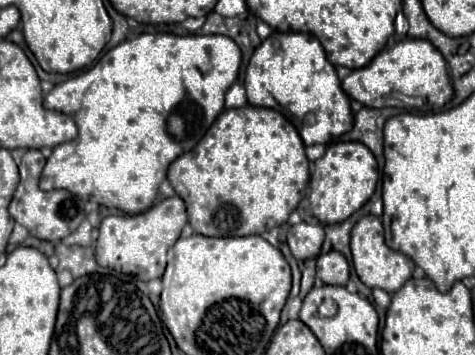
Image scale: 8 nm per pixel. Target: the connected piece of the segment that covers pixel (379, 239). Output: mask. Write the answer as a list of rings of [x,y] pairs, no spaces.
[[[371,214],[361,218],[355,224],[355,228],[351,232],[351,252],[353,252],[353,266],[355,266],[355,272],[361,278],[361,282],[369,288],[381,288],[389,294],[397,292],[411,278],[411,274],[415,270],[415,264],[411,262],[411,258],[407,258],[405,254],[401,254],[385,244],[381,220]]]

